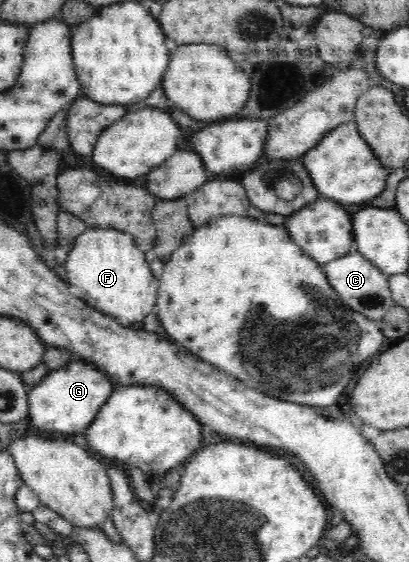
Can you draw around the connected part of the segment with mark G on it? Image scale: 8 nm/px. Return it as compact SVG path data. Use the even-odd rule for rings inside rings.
M74 358L66 367L52 370L40 384L29 388L28 419L42 430L80 434L82 437L115 389L111 379L102 370Z

